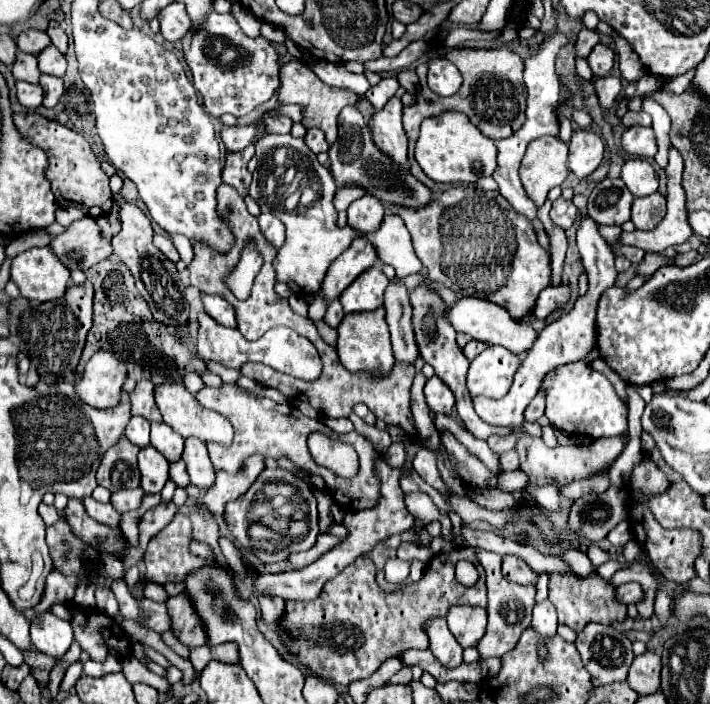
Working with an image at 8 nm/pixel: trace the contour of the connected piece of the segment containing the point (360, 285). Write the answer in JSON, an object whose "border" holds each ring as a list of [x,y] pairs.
{"border":[[[379,266],[369,268],[363,272],[347,290],[341,292],[339,302],[345,312],[361,312],[361,310],[375,310],[383,306],[383,294],[389,280]]]}

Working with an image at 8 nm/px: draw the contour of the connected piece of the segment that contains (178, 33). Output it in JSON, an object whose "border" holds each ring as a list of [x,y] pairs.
{"border":[[[173,2],[163,12],[159,12],[159,22],[161,22],[161,34],[169,42],[179,42],[189,30],[191,30],[191,20],[181,2]]]}

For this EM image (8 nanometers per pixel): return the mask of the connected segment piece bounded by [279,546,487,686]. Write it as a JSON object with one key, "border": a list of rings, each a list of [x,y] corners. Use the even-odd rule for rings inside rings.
{"border":[[[465,546],[465,548],[457,548],[449,554],[437,554],[429,562],[429,566],[427,566],[427,570],[419,582],[409,582],[401,592],[395,592],[395,594],[385,594],[377,586],[373,560],[367,556],[359,556],[339,576],[331,578],[323,586],[317,600],[313,600],[313,602],[287,602],[279,628],[283,628],[281,638],[285,642],[287,652],[293,654],[301,666],[309,668],[311,672],[315,672],[323,680],[331,680],[331,682],[341,684],[341,686],[349,686],[355,680],[369,678],[387,658],[393,658],[393,656],[405,652],[405,650],[411,650],[411,648],[425,650],[429,642],[427,642],[427,634],[423,632],[423,620],[427,620],[431,616],[445,616],[453,602],[469,604],[469,606],[481,606],[481,608],[487,606],[487,586],[483,584],[483,568],[481,568],[473,548]],[[459,560],[471,560],[477,566],[481,578],[475,586],[467,588],[467,586],[457,582],[455,564]]]}

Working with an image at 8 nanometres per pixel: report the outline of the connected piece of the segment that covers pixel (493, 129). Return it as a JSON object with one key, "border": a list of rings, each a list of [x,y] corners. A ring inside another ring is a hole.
{"border":[[[459,48],[459,50],[447,50],[445,58],[453,62],[461,76],[463,84],[457,94],[449,98],[437,96],[427,86],[427,66],[421,62],[417,66],[419,76],[419,92],[413,106],[403,108],[403,126],[409,136],[409,140],[419,138],[419,126],[423,118],[439,116],[447,110],[463,112],[471,118],[471,122],[489,138],[501,140],[503,136],[511,136],[515,128],[523,126],[525,116],[525,100],[527,100],[527,88],[523,84],[523,60],[509,48],[495,48],[495,50],[471,50],[471,48]]]}

